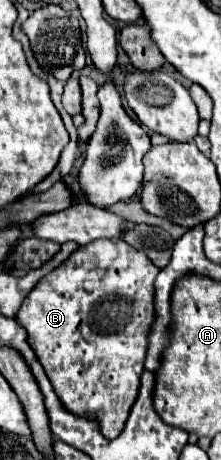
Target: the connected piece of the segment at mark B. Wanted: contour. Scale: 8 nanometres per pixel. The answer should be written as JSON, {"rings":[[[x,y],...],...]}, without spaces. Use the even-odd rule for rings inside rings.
{"rings":[[[99,239],[79,247],[67,261],[47,273],[25,297],[17,321],[27,331],[27,341],[43,365],[57,397],[69,413],[97,419],[105,439],[123,431],[129,411],[139,393],[139,379],[147,353],[149,325],[153,323],[153,279],[159,269],[145,253],[139,253],[121,239]]]}

